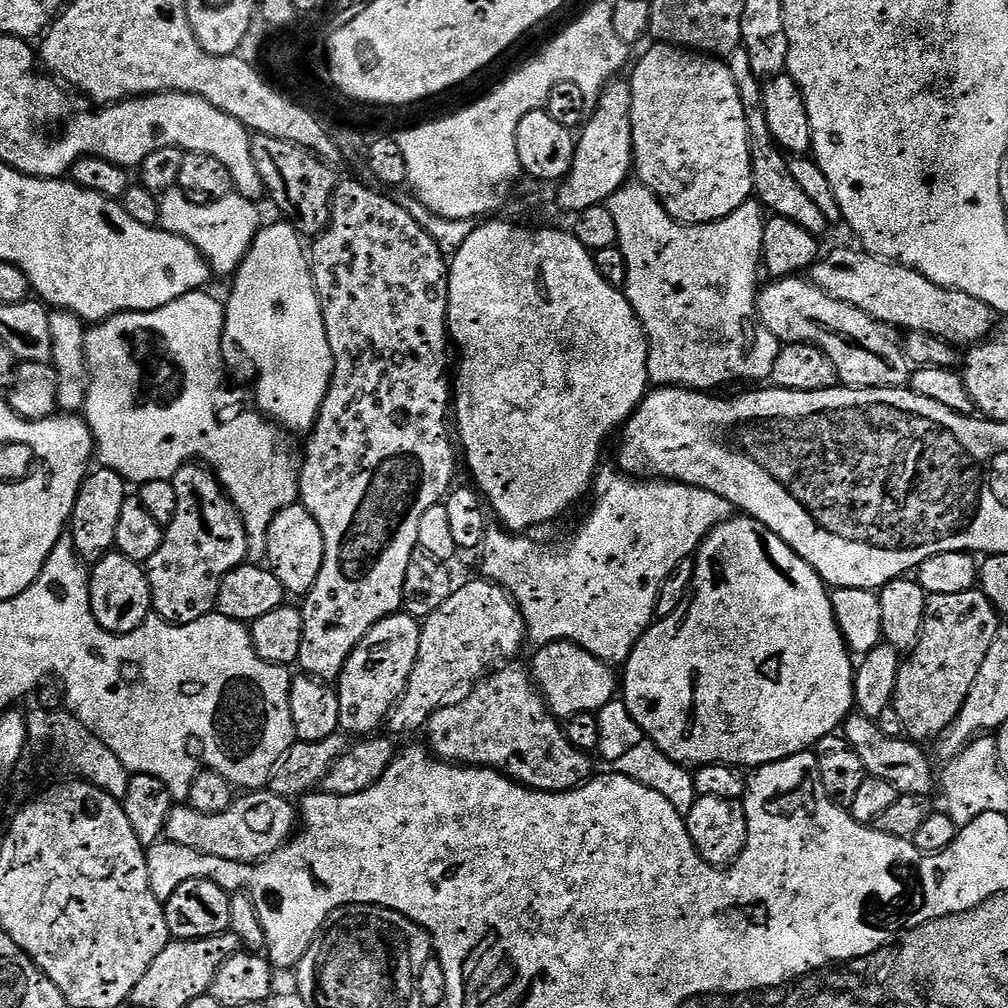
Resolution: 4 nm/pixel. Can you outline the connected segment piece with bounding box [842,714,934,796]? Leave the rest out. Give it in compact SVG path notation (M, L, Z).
M853 714L844 721L842 735L848 745L862 758L862 766L869 776L886 778L902 796L906 794L922 794L932 796L934 788L934 772L928 756L923 752L919 743L913 742L904 736L890 738L890 734L882 734L875 720L859 714Z

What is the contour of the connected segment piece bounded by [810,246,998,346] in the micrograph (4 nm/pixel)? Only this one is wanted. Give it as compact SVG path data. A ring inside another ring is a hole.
M856 246L825 251L812 265L810 279L827 296L870 314L885 326L904 328L908 332L928 332L953 346L975 346L987 340L997 327L998 313L986 306L986 302L970 298L965 292L938 286L906 266L871 256Z

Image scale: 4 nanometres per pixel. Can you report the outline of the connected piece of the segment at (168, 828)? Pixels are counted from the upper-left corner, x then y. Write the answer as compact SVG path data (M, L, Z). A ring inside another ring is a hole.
M248 790L237 795L232 805L218 814L204 814L202 810L194 810L187 802L177 803L166 818L163 839L169 844L186 846L190 850L198 850L207 856L251 863L274 855L283 844L292 839L297 828L298 808L289 797L279 796L271 790Z

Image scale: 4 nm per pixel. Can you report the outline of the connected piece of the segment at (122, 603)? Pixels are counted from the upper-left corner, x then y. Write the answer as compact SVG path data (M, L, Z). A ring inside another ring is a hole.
M113 550L91 565L88 585L90 586L90 602L94 618L98 622L98 626L102 626L108 632L114 632L118 636L127 632L135 632L145 620L149 619L150 613L153 611L147 571L120 552Z

